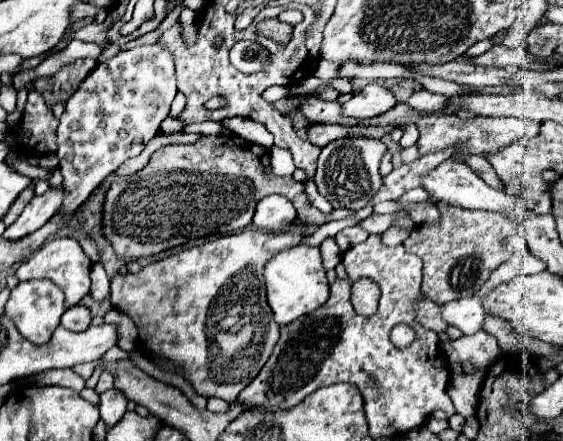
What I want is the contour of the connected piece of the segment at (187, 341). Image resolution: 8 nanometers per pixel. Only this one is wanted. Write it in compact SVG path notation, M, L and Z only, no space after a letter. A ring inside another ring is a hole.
M297 218L289 232L259 232L247 228L239 234L221 236L151 262L137 274L115 274L111 280L111 304L137 324L139 342L149 354L153 352L153 356L169 358L183 366L183 376L193 384L197 394L219 396L233 402L259 374L279 340L279 326L267 304L263 268L277 252L299 244L299 224L301 220ZM245 320L251 322L249 344L239 344L237 352L223 352L217 346L217 334L233 330Z

